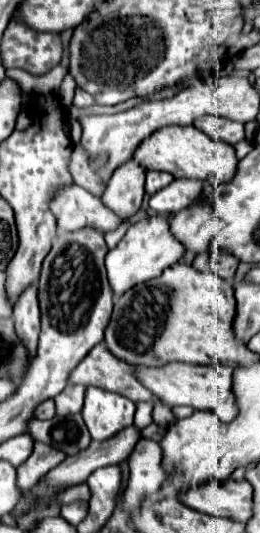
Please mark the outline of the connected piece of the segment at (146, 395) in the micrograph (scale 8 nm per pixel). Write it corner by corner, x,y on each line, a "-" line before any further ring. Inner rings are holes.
101,342
89,352
89,356
85,356
85,360
81,360
73,370
73,376
69,376
69,382
83,386
93,384
117,392
133,402
157,402
157,396
141,384
135,372
137,370
131,364
117,360

